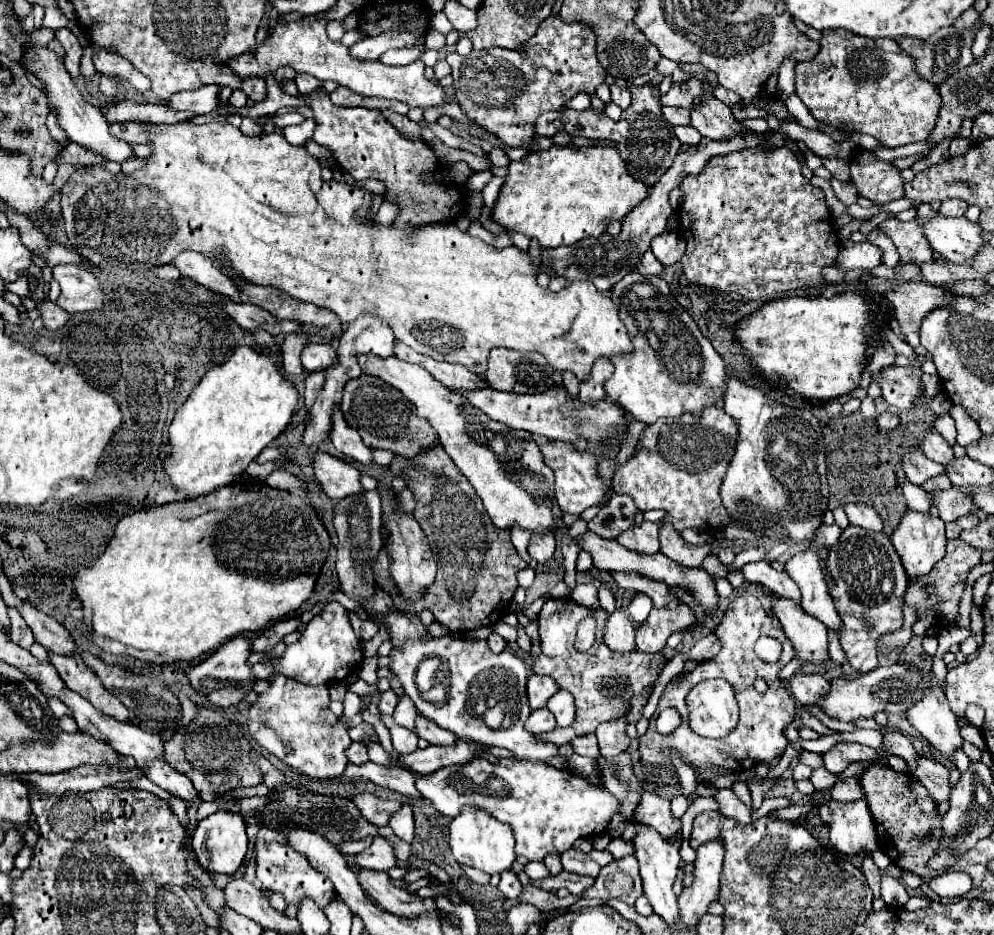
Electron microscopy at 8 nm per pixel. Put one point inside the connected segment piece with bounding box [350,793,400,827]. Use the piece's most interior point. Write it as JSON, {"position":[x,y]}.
{"position":[378,810]}

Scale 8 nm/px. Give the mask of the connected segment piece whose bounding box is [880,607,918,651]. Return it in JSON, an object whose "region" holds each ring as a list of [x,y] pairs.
{"region":[[[904,607],[904,625],[902,629],[894,631],[894,633],[886,633],[880,637],[880,647],[884,651],[898,651],[902,647],[906,647],[906,643],[910,641],[912,637],[912,625],[916,623],[918,619],[914,619],[914,611],[910,611],[910,607]]]}

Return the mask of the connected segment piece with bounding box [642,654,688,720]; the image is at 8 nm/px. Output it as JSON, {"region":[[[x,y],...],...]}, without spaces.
{"region":[[[677,654],[672,657],[663,668],[660,676],[658,677],[655,687],[653,689],[652,694],[648,700],[648,703],[644,707],[642,716],[646,719],[650,719],[654,714],[656,707],[659,702],[659,698],[661,697],[666,685],[680,675],[683,672],[684,662],[686,661],[686,654]]]}

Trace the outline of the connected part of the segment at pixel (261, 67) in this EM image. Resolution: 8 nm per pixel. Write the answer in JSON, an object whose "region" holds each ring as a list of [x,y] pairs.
{"region":[[[314,15],[290,21],[288,25],[276,25],[272,37],[262,45],[258,45],[254,53],[244,53],[236,59],[230,59],[226,65],[232,67],[234,73],[240,77],[250,77],[250,75],[264,77],[266,71],[276,71],[282,65],[290,65],[298,73],[310,73],[320,81],[336,81],[338,85],[344,85],[366,97],[398,99],[408,103],[410,107],[422,107],[422,109],[444,103],[446,97],[442,87],[424,77],[424,63],[420,59],[404,67],[390,67],[380,61],[354,59],[348,47],[344,47],[340,41],[330,41],[330,37],[326,35],[326,25],[328,19],[314,19]]]}

